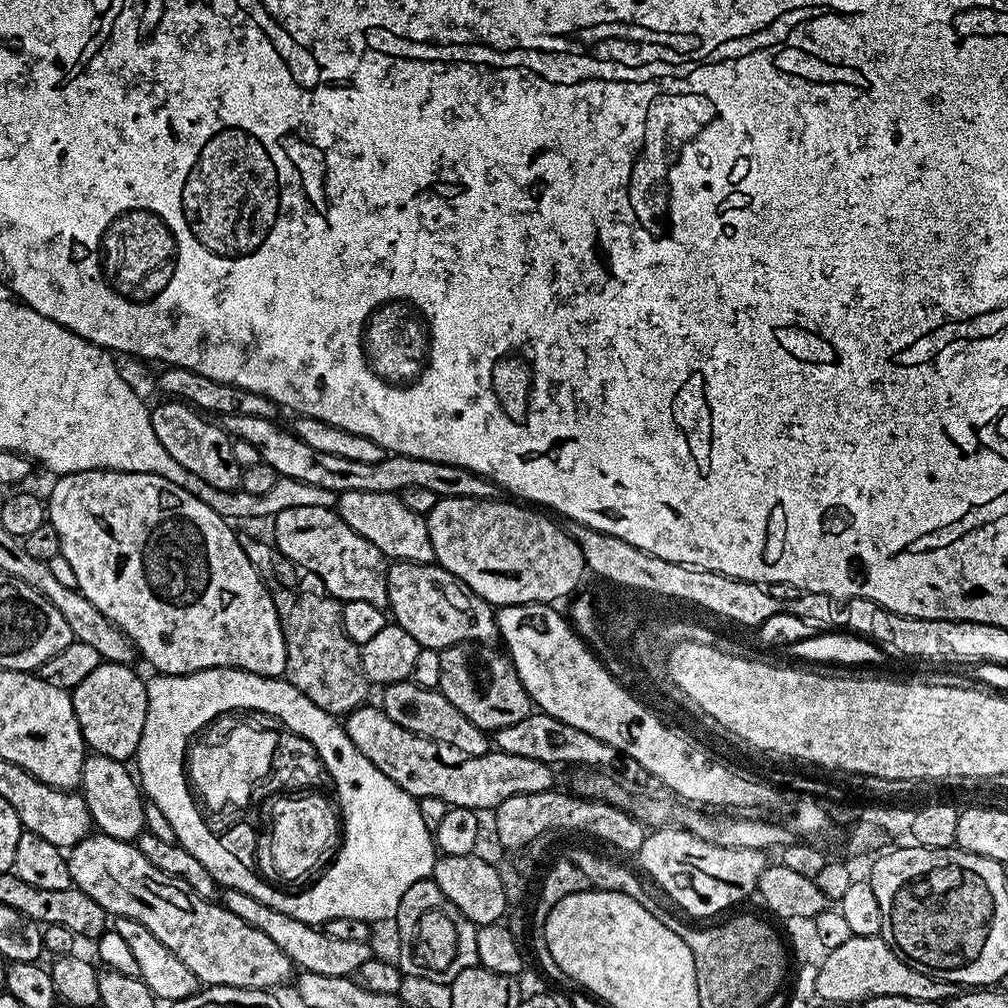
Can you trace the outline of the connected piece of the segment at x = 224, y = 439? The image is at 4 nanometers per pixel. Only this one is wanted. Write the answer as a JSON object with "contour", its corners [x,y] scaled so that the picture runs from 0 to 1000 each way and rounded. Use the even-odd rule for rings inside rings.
{"contour":[[[167,395],[156,405],[150,406],[153,431],[157,431],[157,438],[165,442],[165,450],[177,458],[177,462],[185,462],[188,470],[196,470],[200,478],[208,478],[216,486],[233,488],[238,484],[239,462],[236,454],[232,454],[231,434],[222,428],[217,420],[206,421],[207,414],[199,411],[189,401],[184,401],[174,395]]]}

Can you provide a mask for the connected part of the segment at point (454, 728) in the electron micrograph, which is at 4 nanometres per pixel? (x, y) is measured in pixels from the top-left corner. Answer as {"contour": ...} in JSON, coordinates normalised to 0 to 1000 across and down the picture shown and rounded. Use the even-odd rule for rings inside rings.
{"contour":[[[408,674],[386,679],[380,684],[380,687],[380,704],[391,716],[395,716],[395,720],[416,730],[421,730],[424,734],[435,734],[438,738],[450,740],[463,750],[480,750],[486,745],[486,734],[480,723],[470,720],[470,716],[466,716],[466,712],[458,709],[440,691],[439,687],[410,679]]]}

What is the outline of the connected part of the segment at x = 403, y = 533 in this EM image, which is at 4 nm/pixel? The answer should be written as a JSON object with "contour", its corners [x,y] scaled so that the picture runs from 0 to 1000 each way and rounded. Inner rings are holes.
{"contour":[[[359,486],[339,488],[335,492],[335,507],[343,522],[347,522],[347,526],[371,538],[371,542],[375,542],[375,546],[379,546],[382,553],[390,557],[406,556],[412,560],[428,560],[432,557],[424,515],[418,509],[404,504],[394,489]]]}

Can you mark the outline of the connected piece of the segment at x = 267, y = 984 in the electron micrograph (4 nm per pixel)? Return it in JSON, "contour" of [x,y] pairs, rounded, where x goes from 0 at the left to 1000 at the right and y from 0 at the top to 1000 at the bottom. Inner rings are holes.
{"contour":[[[88,827],[81,835],[77,835],[65,849],[69,871],[72,878],[80,881],[108,910],[133,911],[161,935],[161,938],[168,940],[188,962],[192,962],[199,977],[209,978],[236,978],[237,980],[260,980],[271,982],[278,977],[285,977],[292,968],[292,957],[260,923],[252,923],[236,907],[228,907],[228,903],[222,901],[221,896],[202,893],[185,875],[181,875],[176,869],[165,867],[157,863],[157,859],[151,858],[141,847],[141,843],[134,836],[117,831],[109,831],[102,827]]]}

